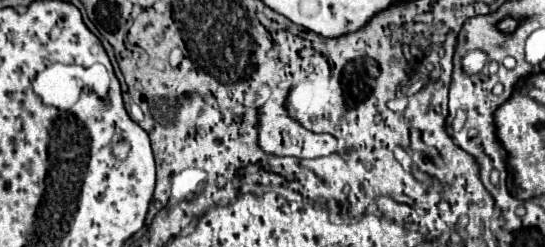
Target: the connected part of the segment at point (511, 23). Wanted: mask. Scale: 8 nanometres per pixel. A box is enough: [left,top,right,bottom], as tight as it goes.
[494,16,520,34]

